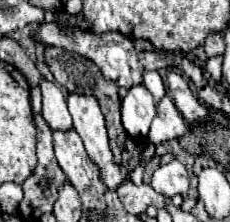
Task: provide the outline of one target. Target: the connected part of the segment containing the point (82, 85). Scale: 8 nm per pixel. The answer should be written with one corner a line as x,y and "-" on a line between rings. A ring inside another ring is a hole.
47,46
47,48
45,48
45,62
49,64
49,68
51,68
55,80
57,80
59,84
63,84
69,92
85,92
85,94
97,96
97,100
99,100
99,104
101,104
101,110
103,110
103,114
105,114
105,120
107,120
107,130
109,130
109,134
111,134
109,138
111,138
111,140
117,140
119,134
121,134
117,86
115,86
111,80
103,78
103,74
101,74
101,70
97,68
97,64
91,62
91,60
87,60
87,58
83,58
83,56
79,58
77,54
67,52
67,50
63,50
63,48
55,48
55,46

